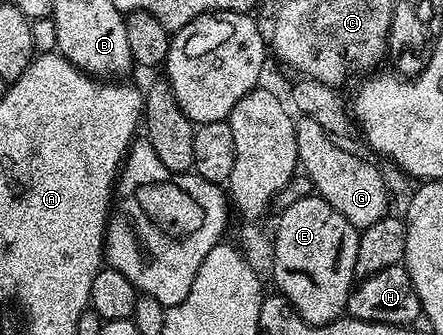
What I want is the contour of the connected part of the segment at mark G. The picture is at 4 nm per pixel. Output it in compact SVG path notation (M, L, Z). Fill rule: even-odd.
M300 115L295 121L298 163L321 197L358 230L370 227L388 215L391 196L384 173L371 162L345 150L314 119Z

